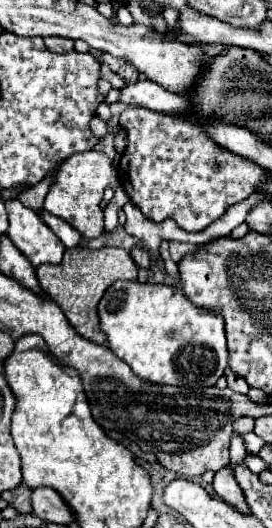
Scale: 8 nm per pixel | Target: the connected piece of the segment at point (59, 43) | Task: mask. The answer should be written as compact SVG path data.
M45 37L45 45L53 53L69 53L73 49L73 41L61 37Z

